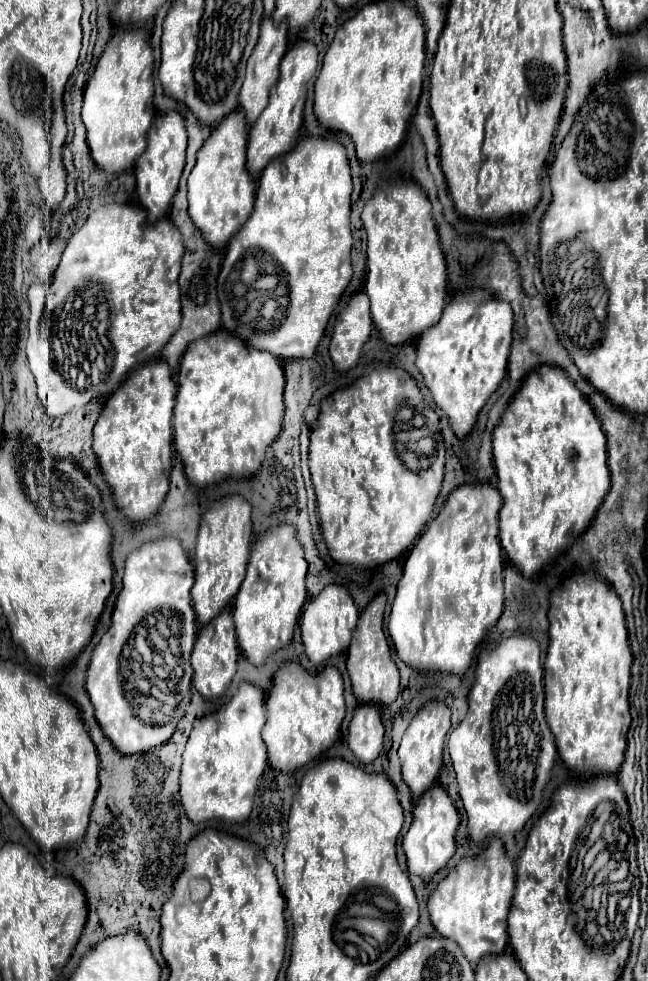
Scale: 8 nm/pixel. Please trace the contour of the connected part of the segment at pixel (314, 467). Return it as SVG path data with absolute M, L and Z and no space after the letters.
M372 363L370 369L366 371L366 375L362 379L358 379L352 387L340 389L322 401L320 407L320 417L310 433L312 443L310 443L310 471L312 471L312 485L314 485L314 493L316 493L316 503L318 503L318 517L320 517L320 529L322 529L322 537L328 545L330 557L338 563L348 563L348 565L356 565L362 569L374 569L378 565L384 565L396 557L400 557L404 551L410 549L410 545L418 539L418 535L422 533L426 521L432 517L436 499L440 495L442 489L442 479L444 479L444 441L440 435L440 427L438 427L438 415L434 413L432 407L428 407L420 395L420 389L416 385L416 381L400 367L384 367L380 363Z

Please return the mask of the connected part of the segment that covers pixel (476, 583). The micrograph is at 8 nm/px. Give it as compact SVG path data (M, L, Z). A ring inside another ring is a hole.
M490 483L462 485L454 489L442 511L428 523L404 561L402 579L392 603L388 633L394 641L396 655L412 669L442 671L464 677L472 665L474 651L484 635L496 625L504 611L504 559L498 541L498 511L502 497Z

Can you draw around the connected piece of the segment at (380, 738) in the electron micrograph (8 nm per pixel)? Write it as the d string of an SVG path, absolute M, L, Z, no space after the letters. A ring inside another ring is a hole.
M360 705L348 729L348 747L362 763L372 763L384 749L384 725L376 705Z

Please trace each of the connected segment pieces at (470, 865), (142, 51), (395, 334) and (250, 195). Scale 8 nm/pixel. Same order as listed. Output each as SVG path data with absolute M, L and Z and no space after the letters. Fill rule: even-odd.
M494 841L480 857L462 859L456 869L438 883L428 901L432 925L442 937L456 941L472 963L478 963L488 955L502 953L508 941L506 917L510 911L514 881L514 861L504 853L502 843Z
M120 29L108 41L108 45L88 81L88 87L84 91L82 121L86 127L86 141L92 151L92 159L110 177L118 177L120 173L134 169L136 159L146 149L146 133L156 117L156 109L152 103L152 95L154 95L152 71L154 71L154 59L152 59L152 47L148 43L146 33L142 29Z
M396 181L378 185L376 193L366 201L362 211L364 229L368 235L368 265L366 265L366 293L370 297L372 321L380 337L390 345L416 341L424 329L436 325L446 305L446 265L440 249L436 223L432 219L432 203L414 181Z
M240 111L230 113L212 131L206 145L198 151L196 165L188 177L188 215L192 223L202 231L212 249L224 251L228 241L240 231L244 221L252 213L254 205L254 177L246 169L246 143L248 133L244 115Z

